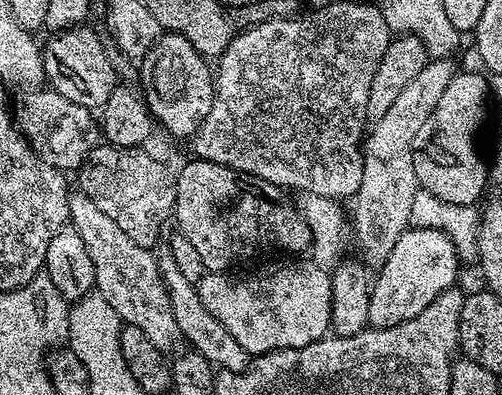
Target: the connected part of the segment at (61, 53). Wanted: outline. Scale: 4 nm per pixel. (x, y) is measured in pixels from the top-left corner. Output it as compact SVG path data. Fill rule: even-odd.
M91 25L75 26L73 30L61 30L51 35L52 39L42 46L44 75L51 89L76 104L95 111L110 100L110 92L118 84L112 58L104 47L104 42L91 30Z

